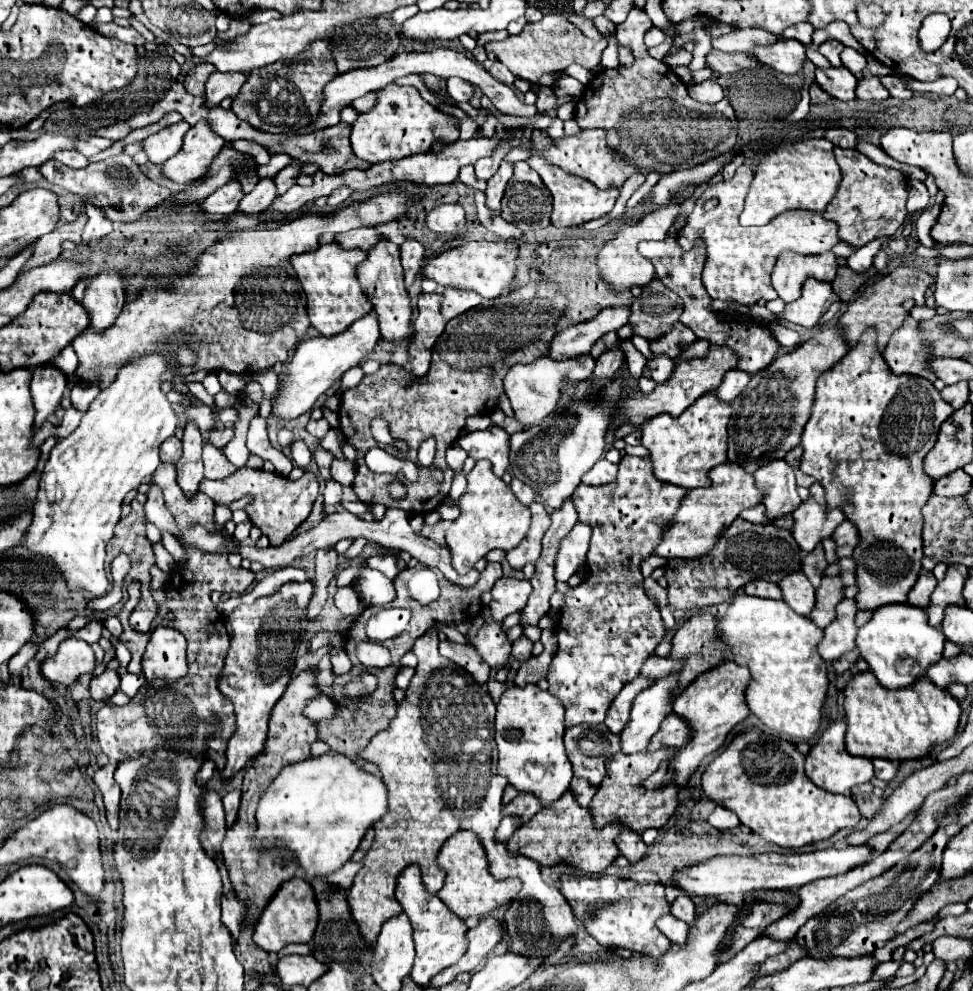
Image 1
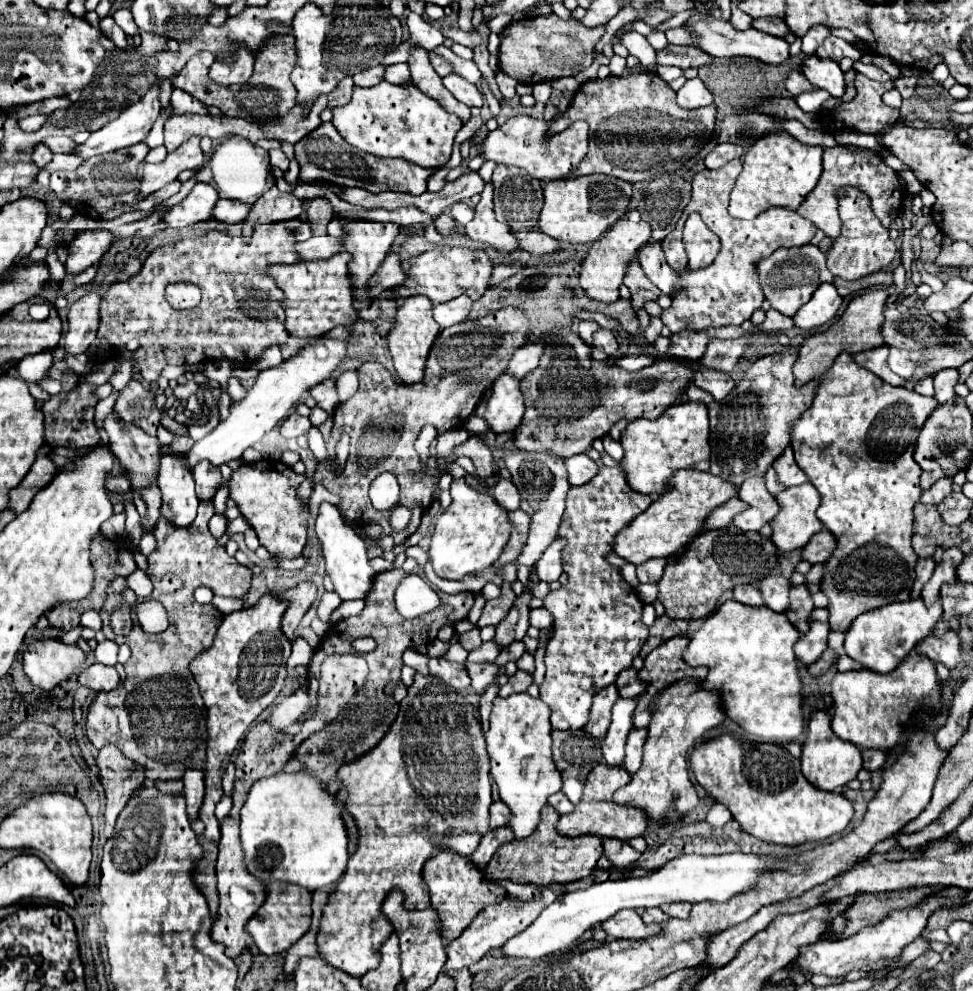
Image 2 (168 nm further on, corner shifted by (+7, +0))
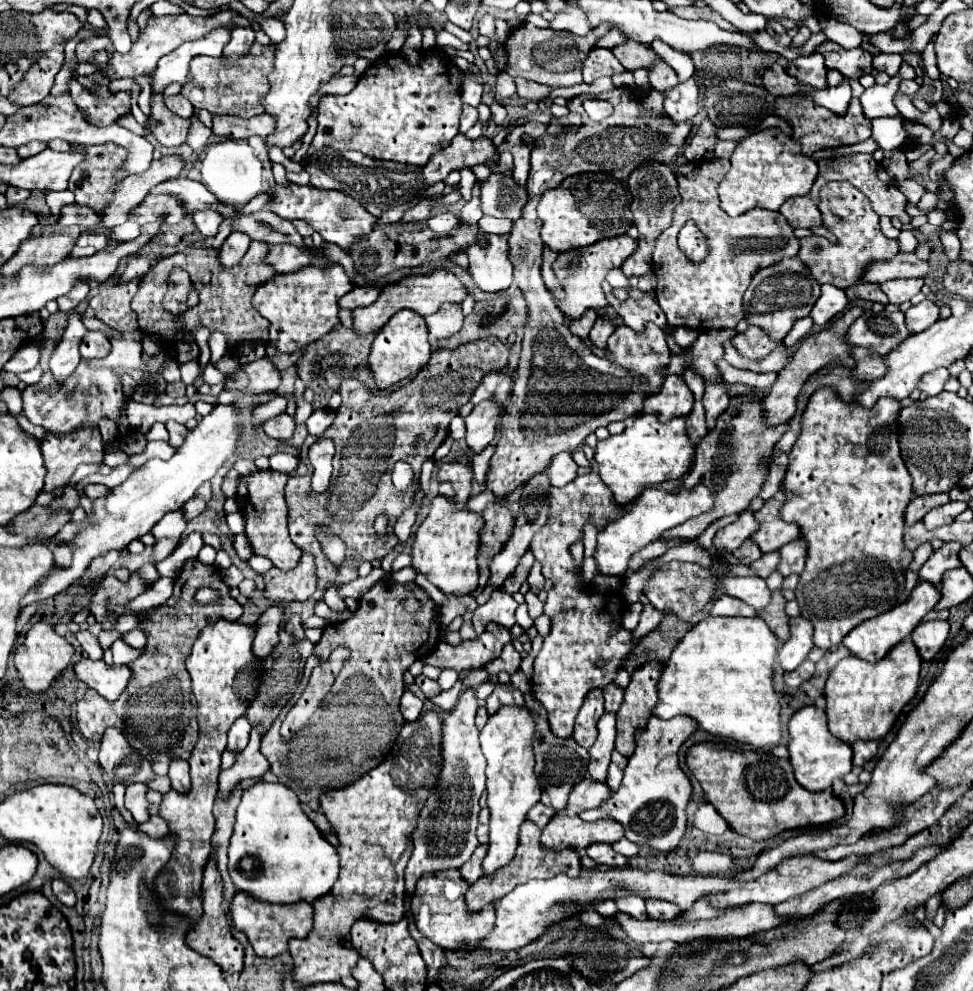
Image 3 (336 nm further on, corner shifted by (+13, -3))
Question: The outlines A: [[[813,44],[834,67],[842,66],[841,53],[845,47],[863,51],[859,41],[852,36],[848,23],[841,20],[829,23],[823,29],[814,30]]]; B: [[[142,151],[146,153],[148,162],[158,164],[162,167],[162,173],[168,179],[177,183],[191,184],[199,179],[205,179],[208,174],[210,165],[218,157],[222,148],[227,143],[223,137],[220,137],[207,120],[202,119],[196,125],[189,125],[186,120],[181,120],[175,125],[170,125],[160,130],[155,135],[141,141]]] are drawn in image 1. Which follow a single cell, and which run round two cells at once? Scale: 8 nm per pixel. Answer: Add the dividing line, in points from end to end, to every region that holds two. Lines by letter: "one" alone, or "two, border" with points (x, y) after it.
A: two, border (845, 46), (839, 40), (828, 39), (816, 47)
B: two, border (191, 126), (182, 137), (179, 151), (170, 156), (161, 166)

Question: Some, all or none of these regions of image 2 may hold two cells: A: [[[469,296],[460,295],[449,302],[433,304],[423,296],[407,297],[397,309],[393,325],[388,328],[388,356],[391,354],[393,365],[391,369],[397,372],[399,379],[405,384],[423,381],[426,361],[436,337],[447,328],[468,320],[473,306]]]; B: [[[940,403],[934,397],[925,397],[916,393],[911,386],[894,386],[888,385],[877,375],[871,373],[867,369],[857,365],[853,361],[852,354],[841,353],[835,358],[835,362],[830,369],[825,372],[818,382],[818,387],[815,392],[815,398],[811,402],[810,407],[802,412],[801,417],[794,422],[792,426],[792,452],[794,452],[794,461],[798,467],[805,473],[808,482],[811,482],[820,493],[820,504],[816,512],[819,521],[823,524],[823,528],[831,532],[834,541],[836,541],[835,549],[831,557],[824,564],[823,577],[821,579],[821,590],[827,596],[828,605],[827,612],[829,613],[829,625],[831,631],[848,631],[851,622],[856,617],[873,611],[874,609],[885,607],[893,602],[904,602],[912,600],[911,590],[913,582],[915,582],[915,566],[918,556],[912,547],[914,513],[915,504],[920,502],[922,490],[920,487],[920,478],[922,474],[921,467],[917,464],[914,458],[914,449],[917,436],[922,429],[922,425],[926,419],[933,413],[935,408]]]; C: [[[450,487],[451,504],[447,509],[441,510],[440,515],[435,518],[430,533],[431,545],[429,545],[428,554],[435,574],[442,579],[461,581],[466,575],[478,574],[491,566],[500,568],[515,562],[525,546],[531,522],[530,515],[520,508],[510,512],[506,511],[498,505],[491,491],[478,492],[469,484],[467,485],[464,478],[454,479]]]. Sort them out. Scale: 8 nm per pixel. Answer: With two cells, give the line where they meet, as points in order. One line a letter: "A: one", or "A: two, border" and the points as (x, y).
A: two, border (434, 304), (431, 310), (432, 317), (443, 330)
B: one
C: two, border (508, 512), (507, 519), (511, 531), (500, 554), (492, 563), (493, 565)

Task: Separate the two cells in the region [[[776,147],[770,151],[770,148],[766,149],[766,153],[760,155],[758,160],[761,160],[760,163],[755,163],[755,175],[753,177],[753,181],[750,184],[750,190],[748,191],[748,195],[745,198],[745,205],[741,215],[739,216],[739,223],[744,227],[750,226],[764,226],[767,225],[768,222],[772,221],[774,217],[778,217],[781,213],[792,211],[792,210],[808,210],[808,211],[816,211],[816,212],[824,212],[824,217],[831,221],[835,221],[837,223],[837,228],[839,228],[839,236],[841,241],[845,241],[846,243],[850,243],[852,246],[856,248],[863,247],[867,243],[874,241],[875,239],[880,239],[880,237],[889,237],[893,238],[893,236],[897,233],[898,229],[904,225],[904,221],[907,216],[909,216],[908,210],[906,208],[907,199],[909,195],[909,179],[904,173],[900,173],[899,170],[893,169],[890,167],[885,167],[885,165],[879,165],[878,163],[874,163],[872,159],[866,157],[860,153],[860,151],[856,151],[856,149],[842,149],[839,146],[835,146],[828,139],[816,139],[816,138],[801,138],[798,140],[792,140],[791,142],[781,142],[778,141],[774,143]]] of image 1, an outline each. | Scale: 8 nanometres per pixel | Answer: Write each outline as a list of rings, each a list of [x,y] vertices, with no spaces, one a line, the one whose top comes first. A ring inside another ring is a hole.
[[[801,138],[791,142],[778,141],[774,145],[776,147],[772,151],[768,148],[766,153],[760,155],[758,160],[762,159],[762,161],[758,163],[758,167],[755,163],[754,180],[751,181],[743,211],[739,216],[739,223],[744,227],[767,225],[774,217],[792,210],[823,212],[831,203],[832,198],[838,194],[843,173],[841,173],[836,161],[834,155],[835,145],[832,142],[825,138]]]
[[[835,146],[834,155],[843,174],[838,194],[823,212],[824,217],[837,223],[840,240],[860,248],[880,237],[893,238],[909,216],[906,208],[908,177],[897,169],[874,163],[856,149]]]

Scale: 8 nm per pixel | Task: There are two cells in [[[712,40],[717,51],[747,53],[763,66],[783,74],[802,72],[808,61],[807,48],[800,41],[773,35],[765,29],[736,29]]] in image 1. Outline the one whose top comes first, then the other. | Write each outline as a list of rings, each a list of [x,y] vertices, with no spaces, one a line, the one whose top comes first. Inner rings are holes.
[[[746,28],[736,29],[713,40],[713,48],[717,51],[736,53],[743,52],[751,55],[755,46],[770,46],[776,42],[777,36],[765,29]]]
[[[777,36],[776,42],[770,46],[755,46],[751,56],[763,66],[774,68],[783,74],[802,72],[808,57],[807,48],[797,39]]]

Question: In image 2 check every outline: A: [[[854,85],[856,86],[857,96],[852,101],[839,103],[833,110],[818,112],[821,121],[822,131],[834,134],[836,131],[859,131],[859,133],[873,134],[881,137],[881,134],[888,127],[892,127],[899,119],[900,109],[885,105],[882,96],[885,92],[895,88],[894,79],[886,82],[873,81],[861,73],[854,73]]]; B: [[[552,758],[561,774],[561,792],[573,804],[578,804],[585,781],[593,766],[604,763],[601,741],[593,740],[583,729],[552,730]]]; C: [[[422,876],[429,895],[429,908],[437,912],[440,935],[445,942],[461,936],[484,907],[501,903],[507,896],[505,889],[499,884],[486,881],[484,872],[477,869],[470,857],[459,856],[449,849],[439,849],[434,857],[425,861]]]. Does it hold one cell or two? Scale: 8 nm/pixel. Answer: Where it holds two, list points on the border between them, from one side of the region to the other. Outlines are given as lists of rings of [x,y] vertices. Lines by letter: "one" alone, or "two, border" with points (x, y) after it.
A: one
B: one
C: one

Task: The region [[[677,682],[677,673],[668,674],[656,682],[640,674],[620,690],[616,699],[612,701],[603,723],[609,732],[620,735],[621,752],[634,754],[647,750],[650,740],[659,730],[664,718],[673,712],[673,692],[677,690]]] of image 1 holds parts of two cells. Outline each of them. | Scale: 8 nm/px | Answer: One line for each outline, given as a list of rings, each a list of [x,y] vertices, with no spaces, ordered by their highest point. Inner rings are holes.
[[[677,673],[668,674],[634,699],[628,723],[619,733],[621,752],[634,754],[647,750],[664,718],[673,712],[673,692],[677,690],[677,682]]]
[[[640,674],[639,677],[624,685],[620,693],[617,694],[616,699],[612,701],[610,710],[608,710],[608,716],[603,722],[609,732],[614,734],[621,733],[621,729],[624,729],[630,718],[631,705],[634,699],[653,683],[655,681]]]

